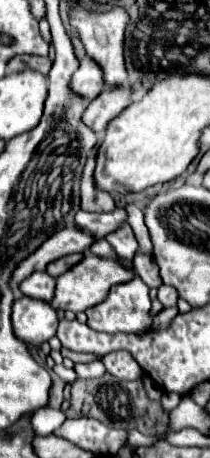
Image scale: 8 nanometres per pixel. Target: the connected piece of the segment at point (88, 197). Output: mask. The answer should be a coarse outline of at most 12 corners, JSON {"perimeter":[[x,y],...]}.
{"perimeter":[[94,155],[80,183],[80,207],[98,213],[116,207],[112,197],[92,187]]}

